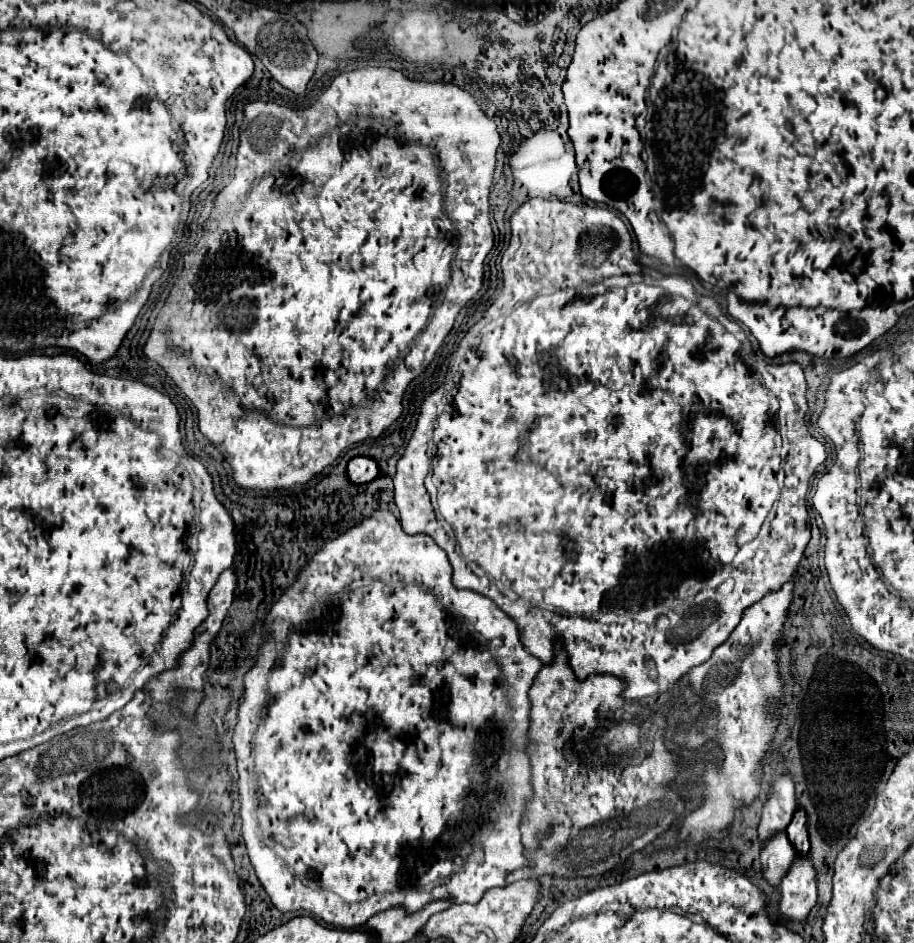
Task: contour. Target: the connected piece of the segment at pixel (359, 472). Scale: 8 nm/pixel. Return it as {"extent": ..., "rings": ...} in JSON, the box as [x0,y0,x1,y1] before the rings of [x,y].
{"extent":[347,456,379,484],"rings":[[[355,456],[347,464],[347,474],[349,474],[351,482],[367,484],[379,476],[379,464],[377,464],[377,460],[373,460],[369,456]]]}

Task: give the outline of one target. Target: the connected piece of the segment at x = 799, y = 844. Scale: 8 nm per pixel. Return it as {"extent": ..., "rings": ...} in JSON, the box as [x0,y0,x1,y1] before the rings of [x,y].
{"extent":[787,806,809,854],"rings":[[[801,806],[795,808],[793,820],[787,826],[787,836],[797,850],[797,854],[807,854],[809,852],[809,832],[807,832],[807,814]]]}

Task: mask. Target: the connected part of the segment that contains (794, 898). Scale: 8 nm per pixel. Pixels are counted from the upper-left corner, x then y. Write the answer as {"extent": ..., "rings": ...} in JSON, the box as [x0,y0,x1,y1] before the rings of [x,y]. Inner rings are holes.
{"extent":[781,856,817,920],"rings":[[[795,856],[781,880],[781,916],[803,920],[817,902],[815,866],[809,856]]]}

